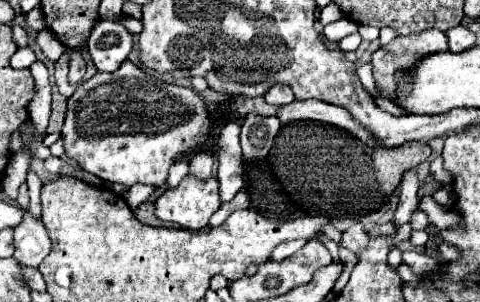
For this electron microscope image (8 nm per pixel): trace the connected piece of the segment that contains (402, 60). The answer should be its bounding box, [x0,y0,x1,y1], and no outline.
[372,29,448,99]

